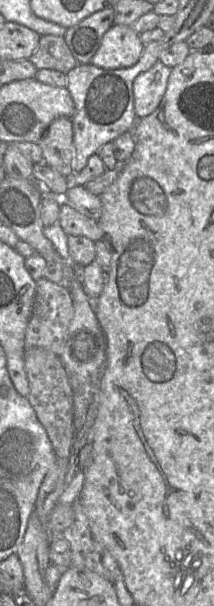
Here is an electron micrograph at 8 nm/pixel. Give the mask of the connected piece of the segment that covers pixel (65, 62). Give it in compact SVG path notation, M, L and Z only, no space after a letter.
M54 35L40 37L38 47L29 61L37 70L51 69L64 74L78 65L64 38Z

